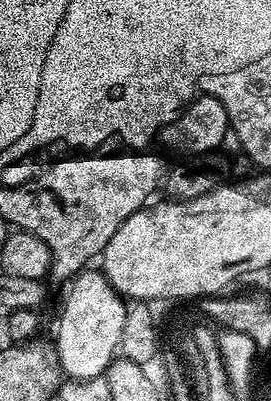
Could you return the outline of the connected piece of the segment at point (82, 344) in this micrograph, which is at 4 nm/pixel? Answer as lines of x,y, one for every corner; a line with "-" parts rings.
84,271
70,282
71,290
63,301
63,314
59,317
59,334
53,337
59,354
62,372
68,378
80,381
106,374
111,362
117,357
119,340
129,312
124,298
115,292
102,272

